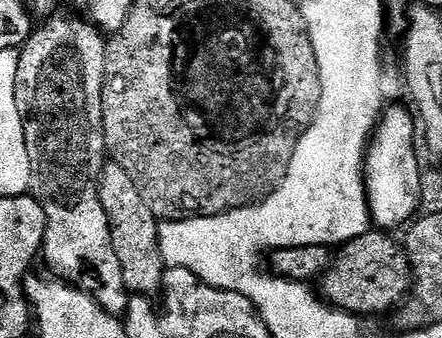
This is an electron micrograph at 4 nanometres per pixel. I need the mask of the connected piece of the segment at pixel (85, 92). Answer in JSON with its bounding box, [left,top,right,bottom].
[16,16,131,316]

